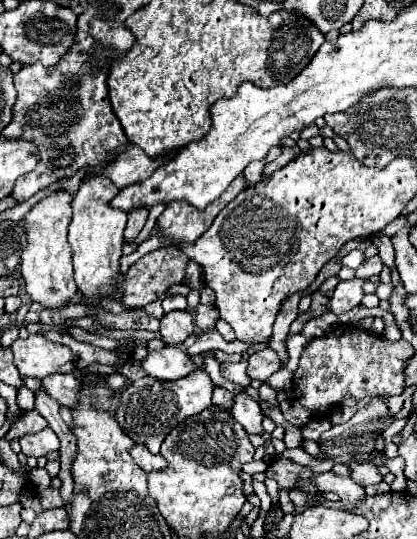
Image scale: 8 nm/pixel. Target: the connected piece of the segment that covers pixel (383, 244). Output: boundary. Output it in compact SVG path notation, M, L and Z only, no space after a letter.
M381 237L381 239L373 239L373 243L377 245L377 249L379 249L379 257L385 261L385 265L393 269L393 265L395 265L395 255L393 255L393 245L391 245L391 239Z

